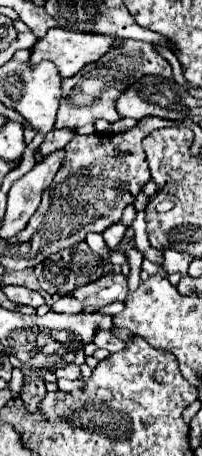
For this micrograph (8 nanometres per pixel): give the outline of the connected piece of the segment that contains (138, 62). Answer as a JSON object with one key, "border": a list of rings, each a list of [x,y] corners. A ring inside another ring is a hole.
{"border":[[[122,40],[120,48],[110,50],[102,60],[98,60],[98,64],[88,64],[76,76],[62,80],[62,98],[54,128],[80,128],[100,118],[110,124],[120,120],[118,112],[114,112],[114,96],[118,96],[118,92],[122,92],[122,88],[126,88],[130,80],[138,80],[138,76],[146,74],[172,78],[172,68],[162,56],[156,54],[152,44],[138,40]]]}

